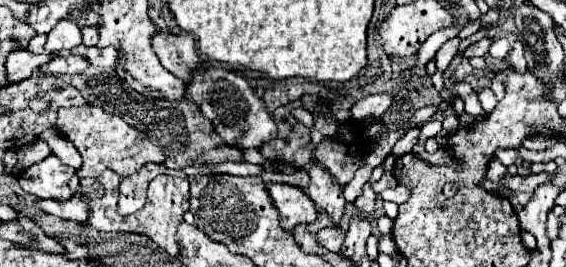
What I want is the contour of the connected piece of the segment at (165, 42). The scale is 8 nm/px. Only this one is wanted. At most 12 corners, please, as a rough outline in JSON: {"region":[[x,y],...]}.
{"region":[[156,30],[150,40],[158,60],[188,82],[204,68],[190,34]]}

